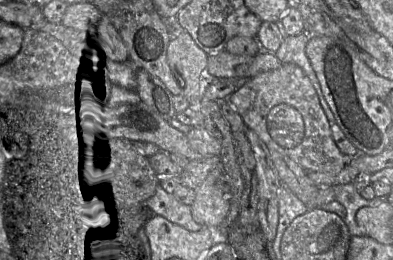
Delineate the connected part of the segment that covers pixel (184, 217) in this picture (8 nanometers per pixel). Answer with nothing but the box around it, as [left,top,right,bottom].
[146,185,204,231]

